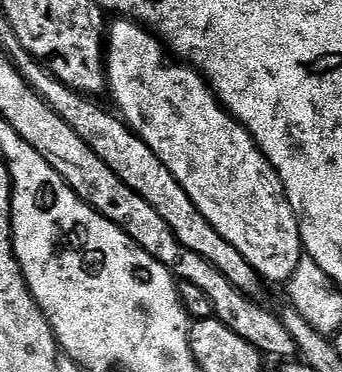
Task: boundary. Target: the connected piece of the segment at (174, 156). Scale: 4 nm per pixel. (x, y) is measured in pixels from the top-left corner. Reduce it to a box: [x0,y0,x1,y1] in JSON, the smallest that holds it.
[105,19,303,283]

